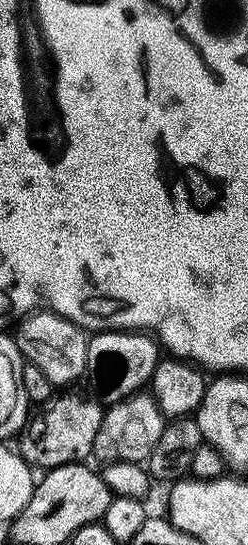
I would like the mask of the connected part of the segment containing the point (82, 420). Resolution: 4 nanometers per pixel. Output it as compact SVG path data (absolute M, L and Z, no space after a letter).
M61 397L46 413L32 418L19 434L21 458L37 471L80 465L94 456L95 439L103 427L106 406L89 397Z

